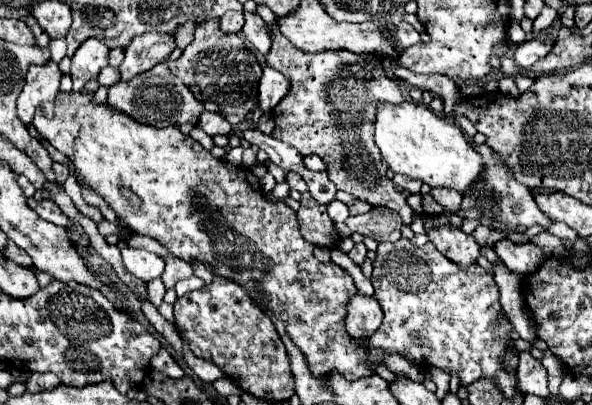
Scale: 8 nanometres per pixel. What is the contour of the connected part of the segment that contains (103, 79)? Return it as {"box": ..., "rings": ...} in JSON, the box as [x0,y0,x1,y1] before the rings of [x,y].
{"box":[98,66,120,86],"rings":[[[106,66],[102,72],[100,72],[100,76],[98,76],[98,84],[100,86],[112,86],[112,84],[116,84],[116,82],[120,82],[120,72],[116,70],[116,68],[112,68],[112,66]]]}

